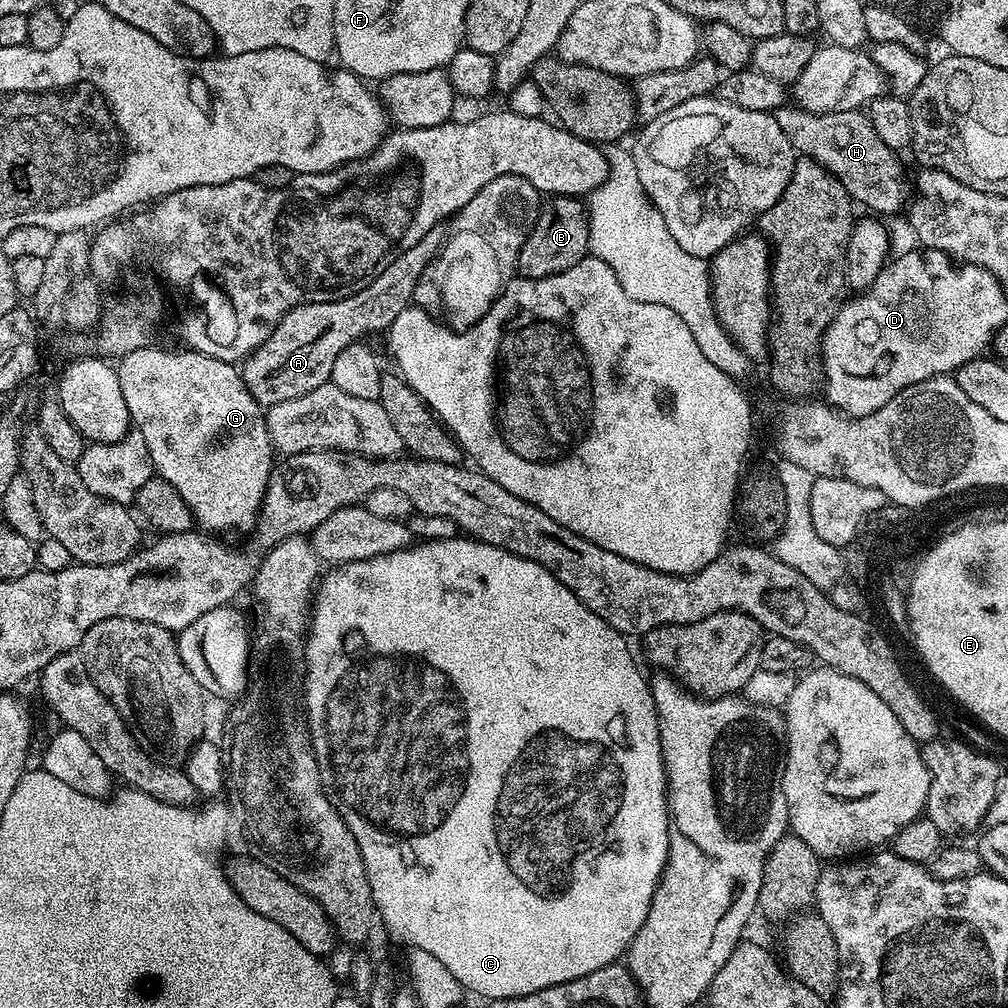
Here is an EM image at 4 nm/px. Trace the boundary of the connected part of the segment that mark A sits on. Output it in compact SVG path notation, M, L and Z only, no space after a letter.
M436 224L410 250L402 250L390 266L362 290L334 302L310 302L291 308L280 319L266 342L242 362L241 376L250 394L267 408L292 398L298 398L331 381L331 372L340 352L348 345L361 341L366 333L387 331L387 328L412 303L422 274L444 246L446 228Z

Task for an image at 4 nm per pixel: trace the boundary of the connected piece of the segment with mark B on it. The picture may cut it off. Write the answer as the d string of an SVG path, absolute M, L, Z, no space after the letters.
M554 196L536 213L530 234L518 254L516 272L526 280L541 280L554 274L571 272L575 264L585 263L589 252L585 205L575 196Z

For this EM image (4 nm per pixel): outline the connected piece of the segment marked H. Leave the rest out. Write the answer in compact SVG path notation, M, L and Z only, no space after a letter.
M785 106L776 109L778 126L782 126L782 134L786 134L792 147L801 157L808 157L824 167L845 187L852 200L857 205L865 204L867 210L881 217L892 216L895 212L903 213L910 200L910 180L904 177L904 168L896 161L897 153L874 134L874 126L868 121L867 115L860 110L846 110L845 112L806 112L799 106Z

